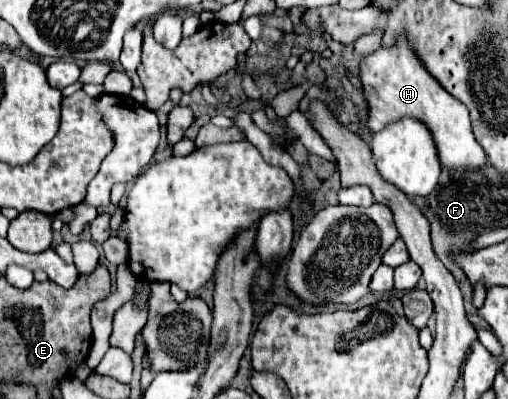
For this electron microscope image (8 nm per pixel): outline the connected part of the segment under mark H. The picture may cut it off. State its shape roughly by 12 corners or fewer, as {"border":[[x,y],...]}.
{"border":[[400,40],[360,64],[368,128],[402,118],[432,134],[440,166],[488,164],[468,108]]}

